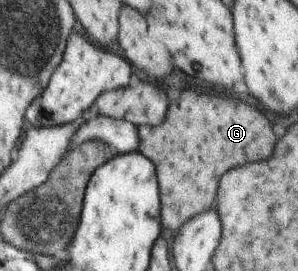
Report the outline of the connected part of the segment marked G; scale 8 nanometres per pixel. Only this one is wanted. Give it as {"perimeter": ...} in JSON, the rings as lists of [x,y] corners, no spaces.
{"perimeter":[[[190,89],[182,91],[178,99],[170,103],[170,115],[166,115],[158,127],[148,129],[140,125],[137,131],[140,139],[137,151],[158,163],[158,183],[162,183],[162,229],[174,232],[196,213],[212,209],[216,183],[224,171],[250,161],[268,159],[274,145],[270,123],[260,111],[240,101],[200,95]]]}

